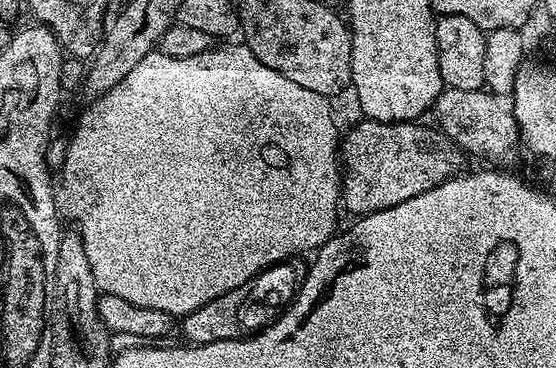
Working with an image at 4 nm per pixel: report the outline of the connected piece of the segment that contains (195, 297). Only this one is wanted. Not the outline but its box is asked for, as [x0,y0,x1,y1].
[55,43,341,319]

